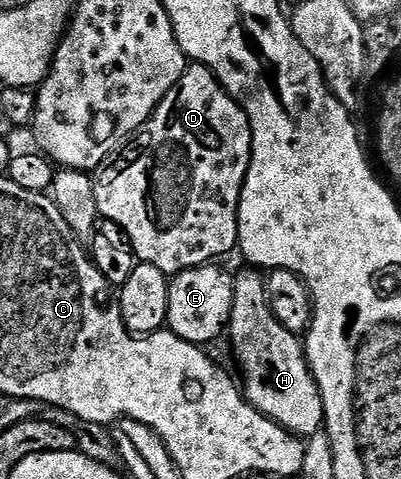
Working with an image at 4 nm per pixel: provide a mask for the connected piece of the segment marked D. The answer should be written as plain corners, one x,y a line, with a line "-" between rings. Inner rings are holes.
186,64
181,70
180,79
174,81
172,87
167,91
167,95
153,108
153,114
147,118
145,124
132,134
124,144
113,148
103,159
103,163
99,163
97,168
92,170
91,176
95,187
97,212
104,220
114,221
123,230
131,243
133,254
136,255
138,262
159,267
159,271
163,271
167,275
176,275
185,269
194,269
199,265
216,262
221,259
217,257
225,257
232,249
234,252
238,248
239,223
237,222
237,212
239,211
243,183
249,170
252,154
253,136
249,126
249,117
241,110
241,104
218,83
217,76
206,65

